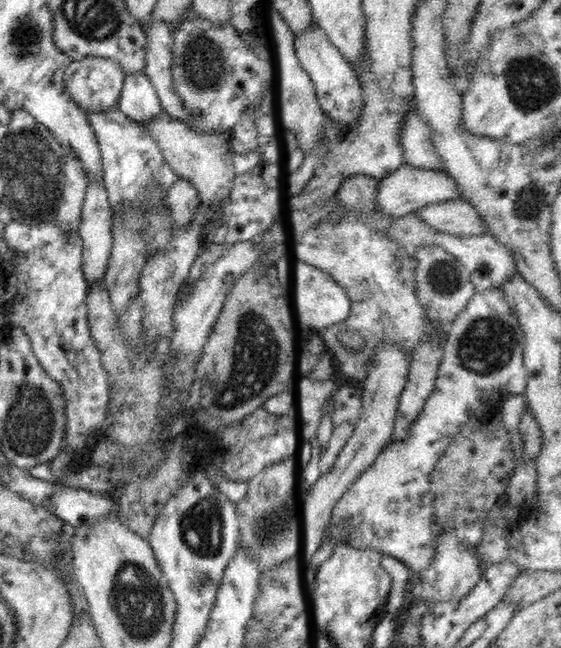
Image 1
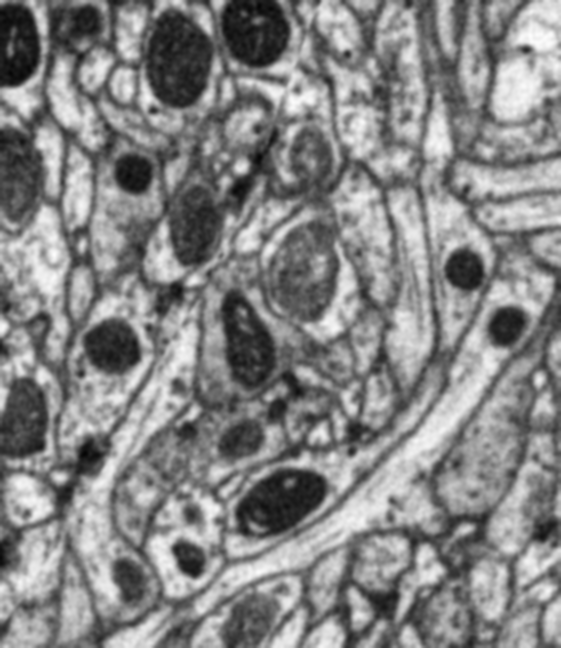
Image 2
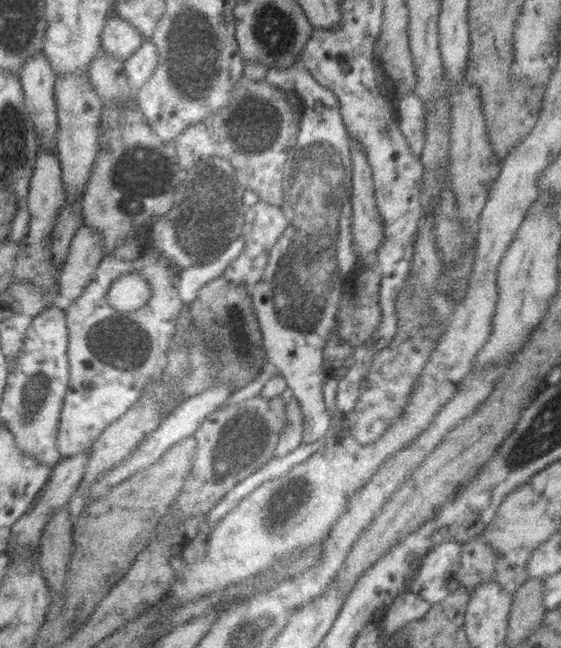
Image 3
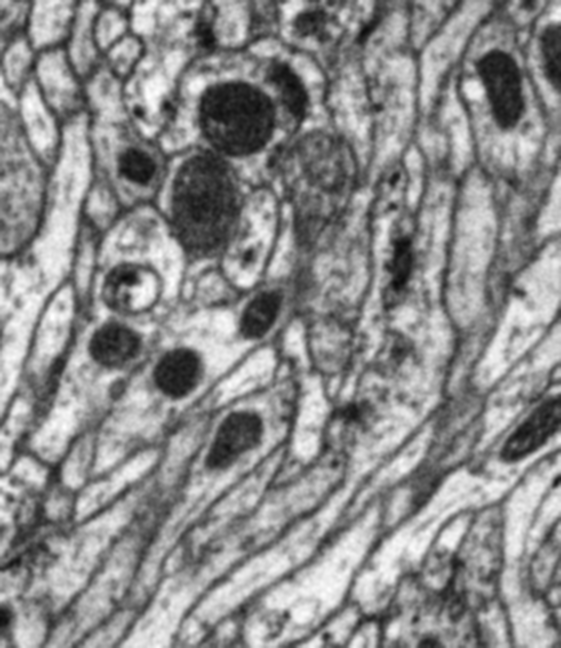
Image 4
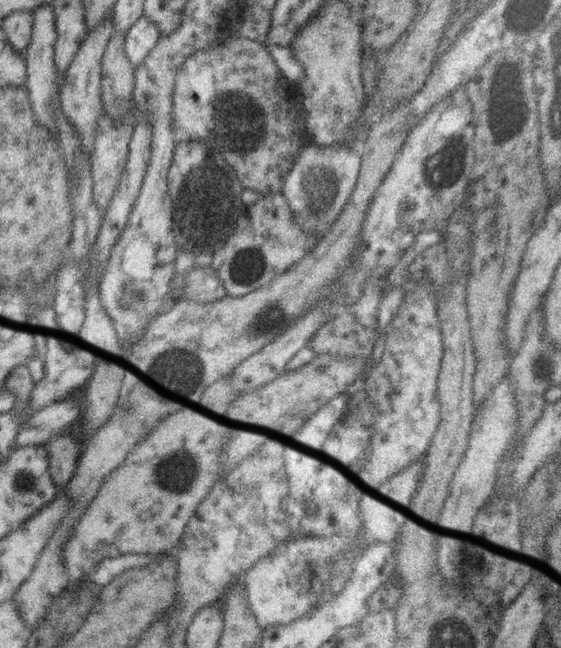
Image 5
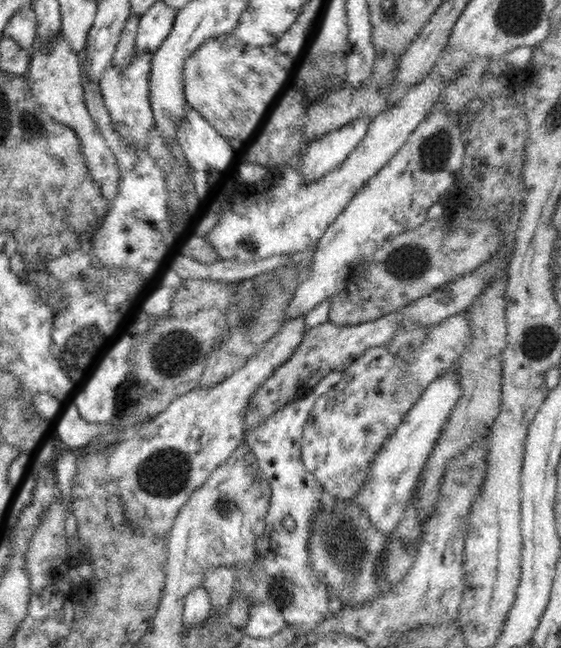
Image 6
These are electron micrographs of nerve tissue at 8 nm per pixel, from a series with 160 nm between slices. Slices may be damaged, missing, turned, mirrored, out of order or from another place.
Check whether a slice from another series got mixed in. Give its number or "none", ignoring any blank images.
none

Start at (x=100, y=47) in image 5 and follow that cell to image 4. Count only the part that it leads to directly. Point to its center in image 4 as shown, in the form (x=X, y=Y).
(x=20, y=289)

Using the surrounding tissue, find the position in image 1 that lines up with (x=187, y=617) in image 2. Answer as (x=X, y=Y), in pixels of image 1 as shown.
(x=193, y=635)

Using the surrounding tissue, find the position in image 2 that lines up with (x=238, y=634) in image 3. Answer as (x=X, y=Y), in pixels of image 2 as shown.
(x=237, y=625)

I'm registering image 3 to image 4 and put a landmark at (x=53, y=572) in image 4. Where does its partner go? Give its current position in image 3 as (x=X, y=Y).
(x=29, y=572)

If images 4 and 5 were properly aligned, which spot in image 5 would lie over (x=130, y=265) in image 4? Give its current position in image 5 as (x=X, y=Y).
(x=127, y=280)

